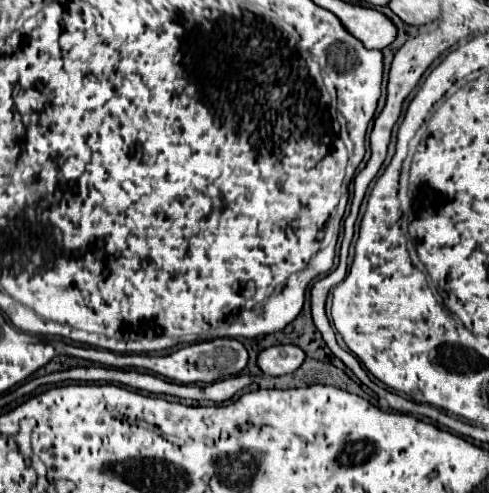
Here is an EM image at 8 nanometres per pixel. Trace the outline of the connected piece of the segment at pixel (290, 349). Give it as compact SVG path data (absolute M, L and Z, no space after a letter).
M279 344L263 350L257 358L259 368L269 376L283 376L295 372L305 360L305 352L293 344Z

